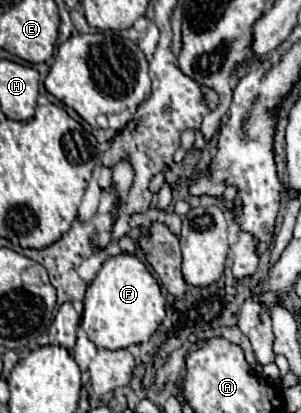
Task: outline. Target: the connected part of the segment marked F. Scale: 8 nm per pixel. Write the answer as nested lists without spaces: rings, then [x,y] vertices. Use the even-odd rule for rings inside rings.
[[[129,253],[109,257],[103,263],[97,277],[87,285],[83,305],[81,327],[87,337],[103,349],[125,349],[149,341],[165,317],[165,297],[161,295],[157,279],[149,273],[143,261]]]

